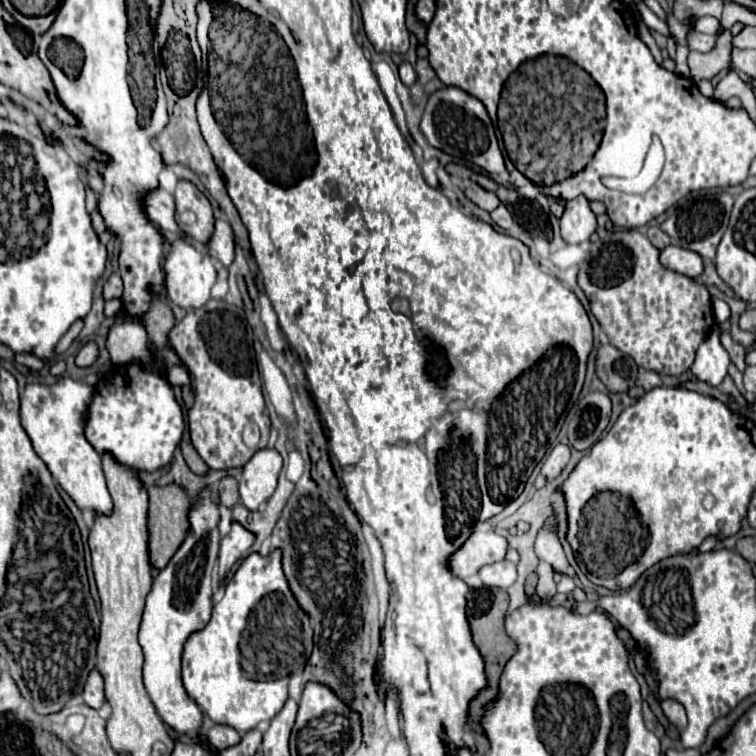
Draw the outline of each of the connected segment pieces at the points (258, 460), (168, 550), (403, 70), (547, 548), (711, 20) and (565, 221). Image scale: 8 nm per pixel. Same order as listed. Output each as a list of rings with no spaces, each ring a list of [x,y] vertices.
[[[262,448],[250,458],[240,478],[240,500],[248,510],[258,510],[272,496],[280,470],[282,456],[274,448]]]
[[[176,484],[168,486],[148,486],[150,508],[148,508],[148,546],[150,546],[150,564],[154,570],[162,570],[172,554],[182,544],[190,524],[188,524],[188,508],[190,500],[184,490]]]
[[[402,62],[398,66],[398,76],[400,76],[400,80],[402,80],[404,86],[412,86],[416,82],[416,70],[408,62]]]
[[[548,522],[540,532],[538,532],[538,538],[536,538],[536,556],[544,562],[548,562],[552,566],[554,572],[560,572],[560,574],[566,574],[570,578],[576,578],[574,570],[570,568],[566,556],[564,556],[564,550],[562,550],[562,544],[560,540],[556,538],[554,530],[552,530],[552,522]]]
[[[702,16],[698,22],[696,22],[696,30],[698,32],[704,32],[704,34],[716,34],[718,32],[718,26],[720,26],[720,20],[714,18],[714,16]]]
[[[578,196],[570,202],[566,202],[564,216],[560,218],[560,230],[562,238],[568,244],[578,244],[588,240],[596,230],[596,216],[590,210],[590,204],[586,198]]]

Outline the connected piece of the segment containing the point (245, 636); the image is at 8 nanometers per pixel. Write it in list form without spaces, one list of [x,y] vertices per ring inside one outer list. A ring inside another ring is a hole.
[[[276,548],[268,556],[252,552],[226,584],[224,596],[214,604],[208,624],[186,640],[182,654],[184,688],[214,724],[226,724],[246,734],[282,710],[288,700],[288,662],[298,662],[304,650],[310,652],[310,646],[310,618],[298,606],[286,582],[282,550]],[[260,602],[264,602],[262,616],[252,616]]]

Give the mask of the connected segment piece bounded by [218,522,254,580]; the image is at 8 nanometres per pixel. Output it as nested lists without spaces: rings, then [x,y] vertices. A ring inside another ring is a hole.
[[[232,522],[230,532],[220,542],[220,572],[218,572],[220,580],[226,578],[232,564],[238,562],[250,550],[252,542],[254,534],[250,534],[250,530],[246,530],[240,522]]]

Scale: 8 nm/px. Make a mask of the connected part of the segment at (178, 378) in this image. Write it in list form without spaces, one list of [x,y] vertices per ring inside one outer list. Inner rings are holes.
[[[172,366],[172,368],[166,372],[166,378],[168,378],[168,382],[174,384],[174,386],[190,384],[190,378],[188,378],[188,372],[184,370],[184,366]]]

